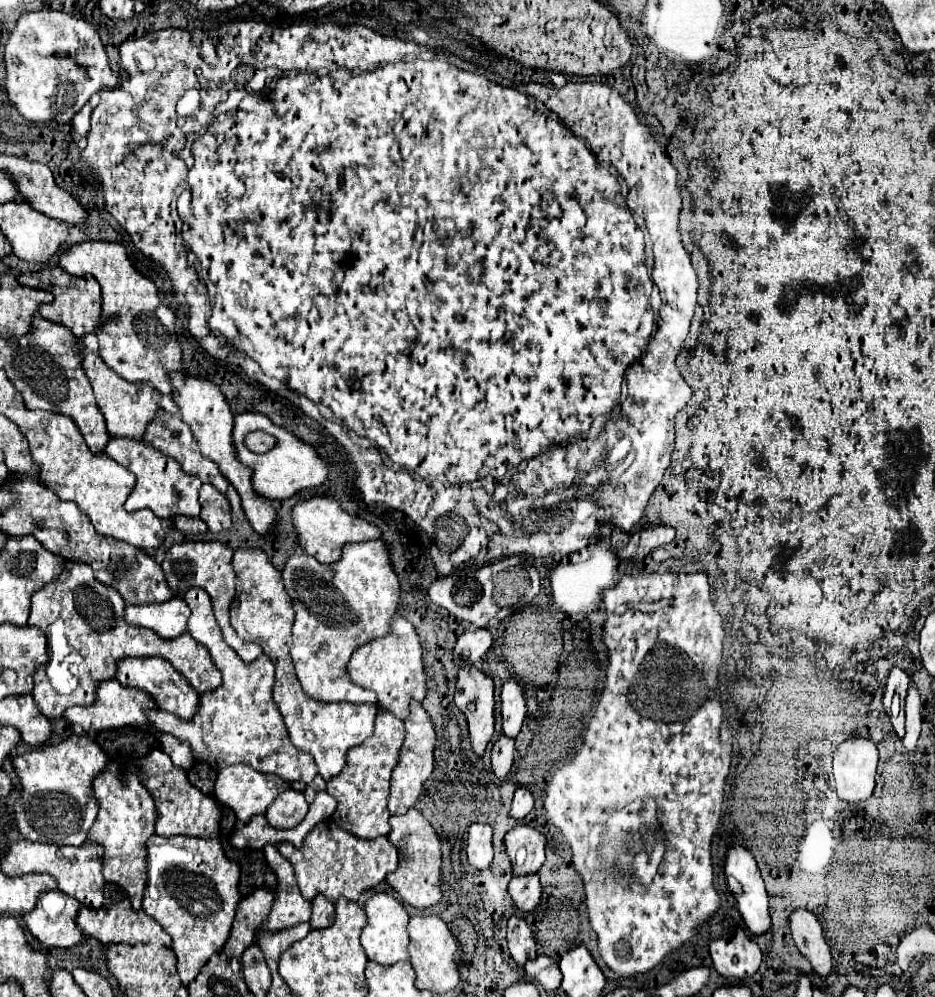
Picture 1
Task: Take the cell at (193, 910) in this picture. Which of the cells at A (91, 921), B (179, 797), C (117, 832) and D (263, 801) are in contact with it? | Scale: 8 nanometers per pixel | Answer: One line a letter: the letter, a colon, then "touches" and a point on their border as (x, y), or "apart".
A: touches (159, 926)
B: touches (187, 836)
C: touches (143, 896)
D: apart

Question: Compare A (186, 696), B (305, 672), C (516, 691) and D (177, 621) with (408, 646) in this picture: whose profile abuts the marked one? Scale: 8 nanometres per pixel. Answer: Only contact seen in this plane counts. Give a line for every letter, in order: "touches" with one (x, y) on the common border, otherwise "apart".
A: apart
B: touches (358, 648)
C: apart
D: apart

